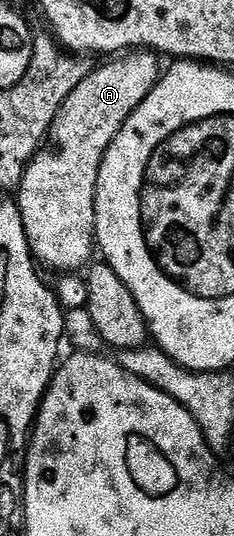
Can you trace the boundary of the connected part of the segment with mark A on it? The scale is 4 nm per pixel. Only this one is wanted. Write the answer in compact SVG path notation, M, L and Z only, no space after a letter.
M128 51L113 56L105 60L108 61L105 65L97 64L92 73L86 75L86 79L82 79L82 83L78 83L78 87L71 89L64 97L64 105L52 124L50 143L45 144L28 164L18 190L18 204L28 246L32 249L33 258L41 266L49 265L52 269L61 269L61 274L68 275L80 271L80 268L83 270L93 260L92 249L94 253L96 245L96 188L100 168L110 143L114 143L126 119L130 119L142 99L146 99L146 95L150 95L150 91L154 91L160 81L162 65L160 69L159 60L161 58L152 51Z

